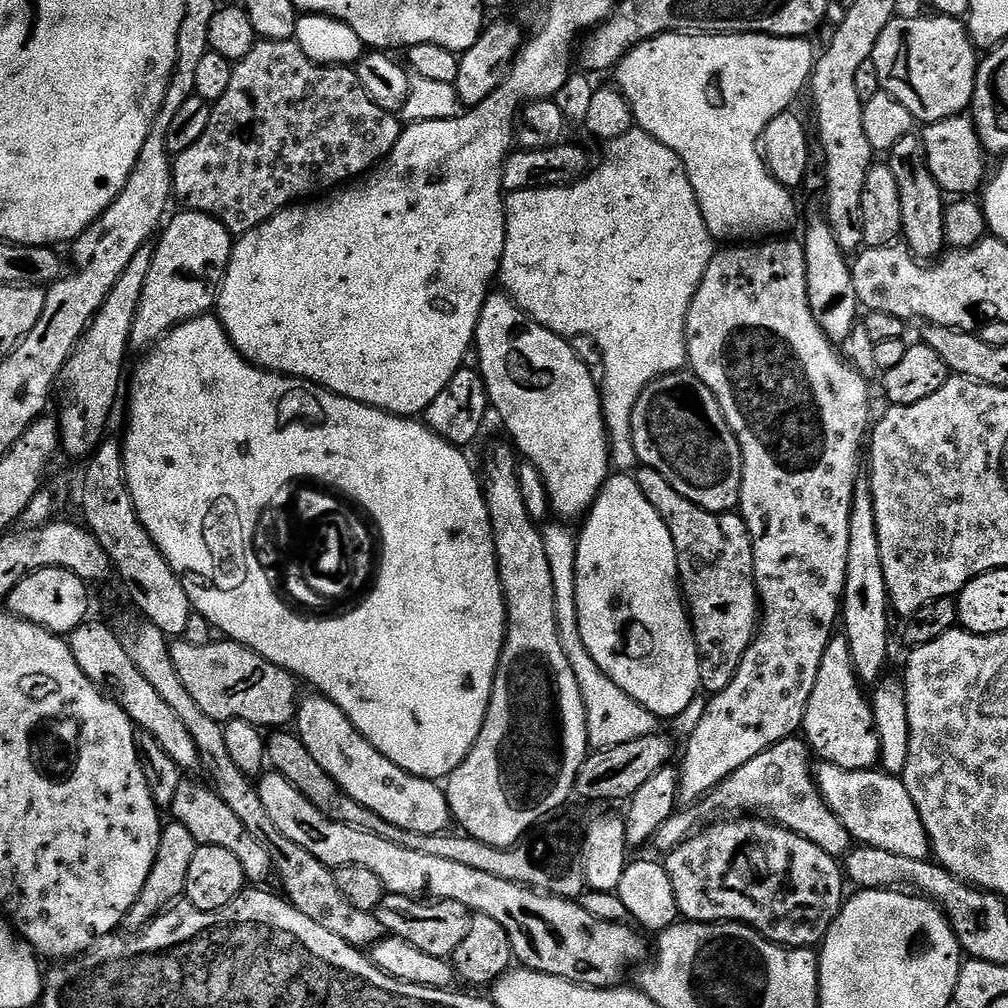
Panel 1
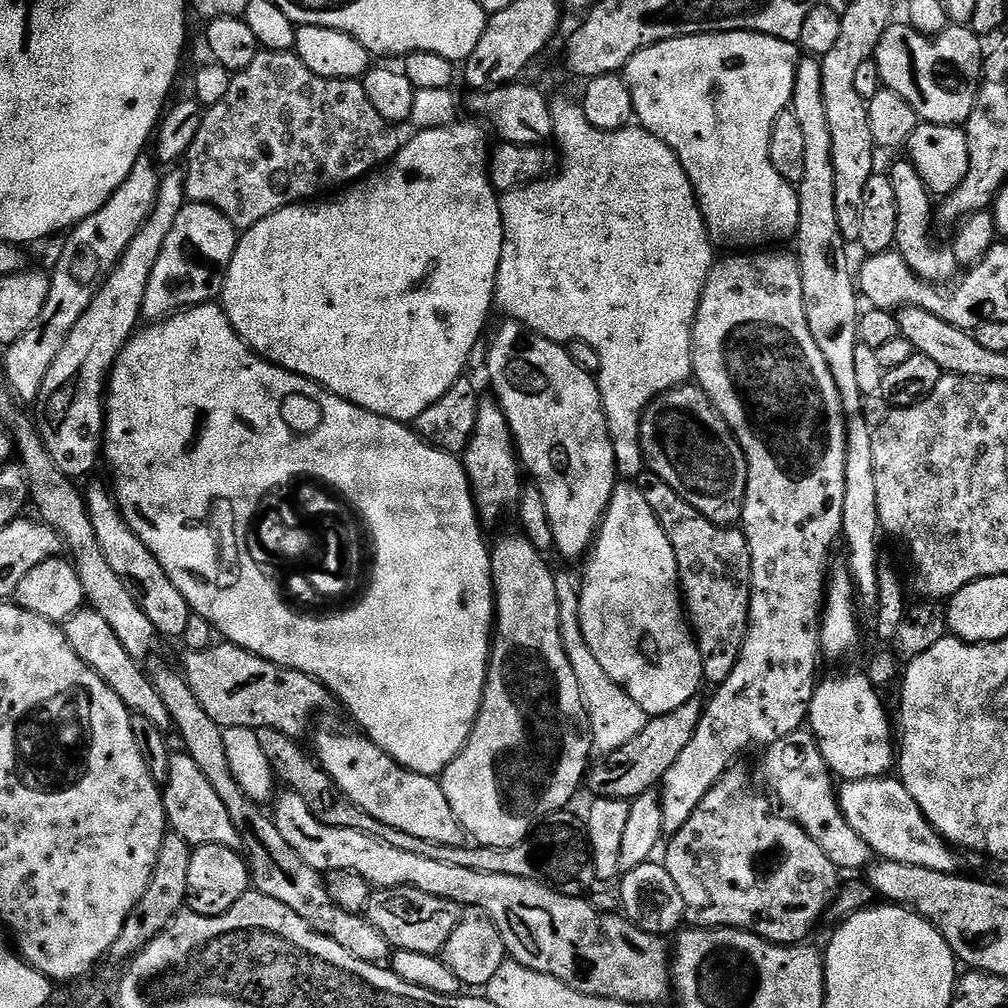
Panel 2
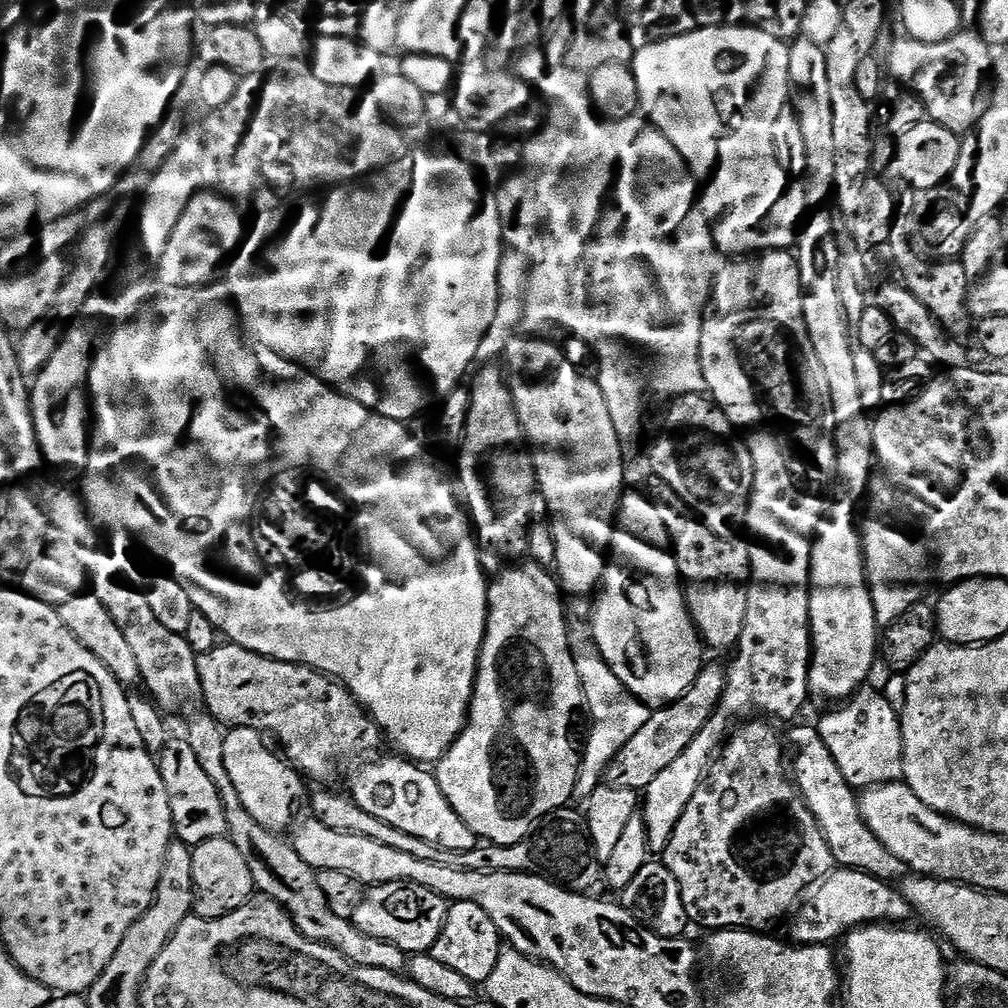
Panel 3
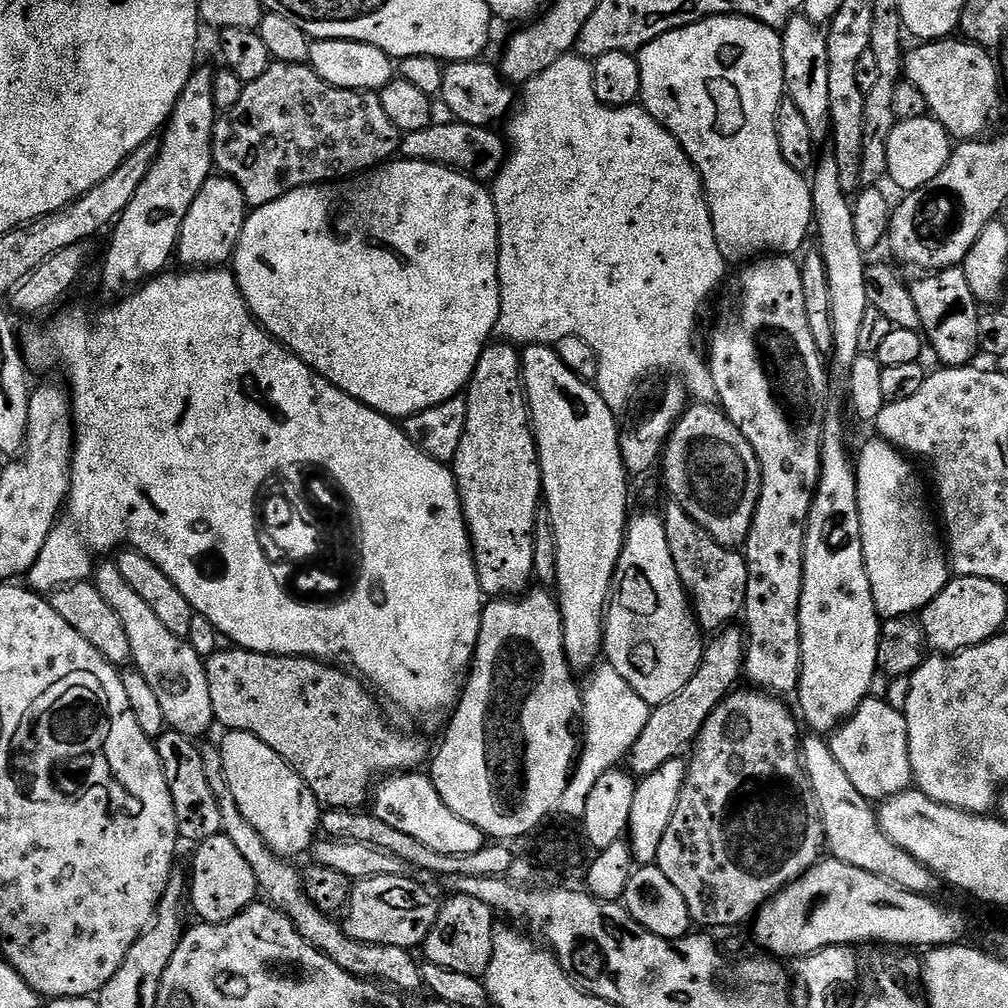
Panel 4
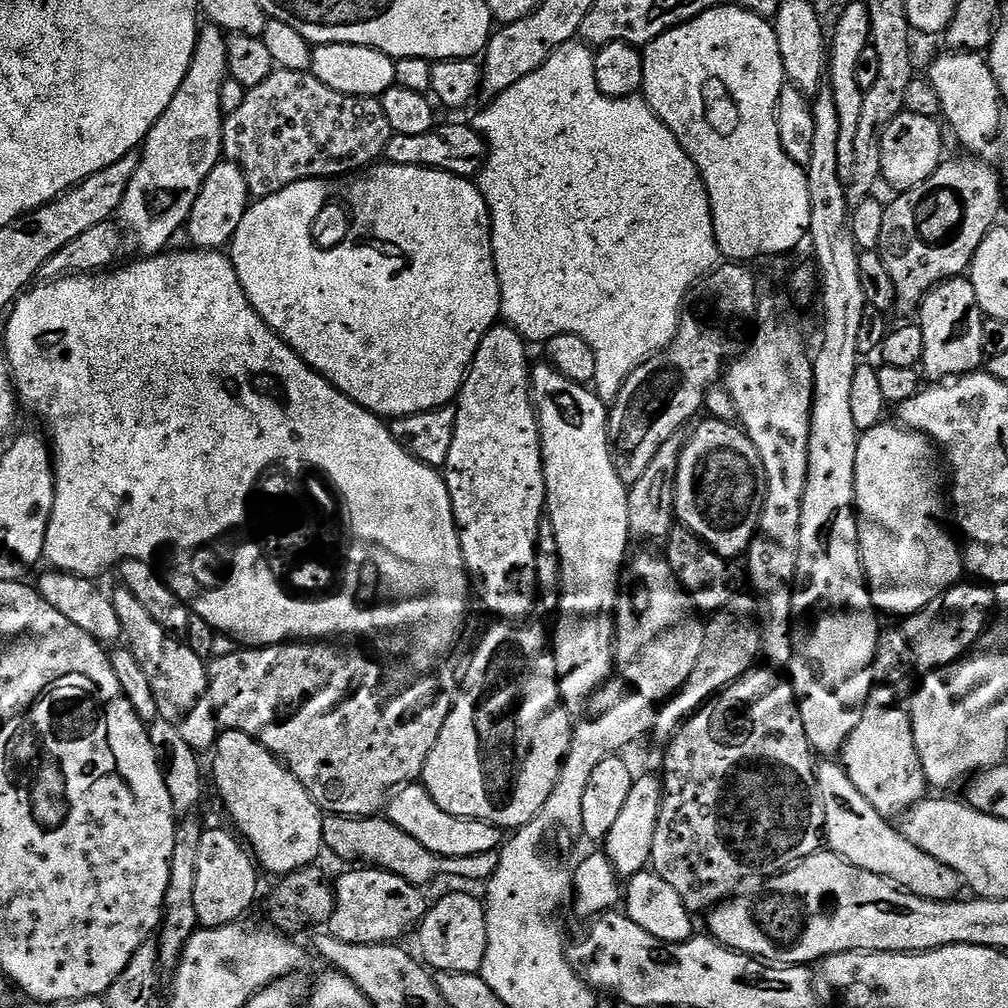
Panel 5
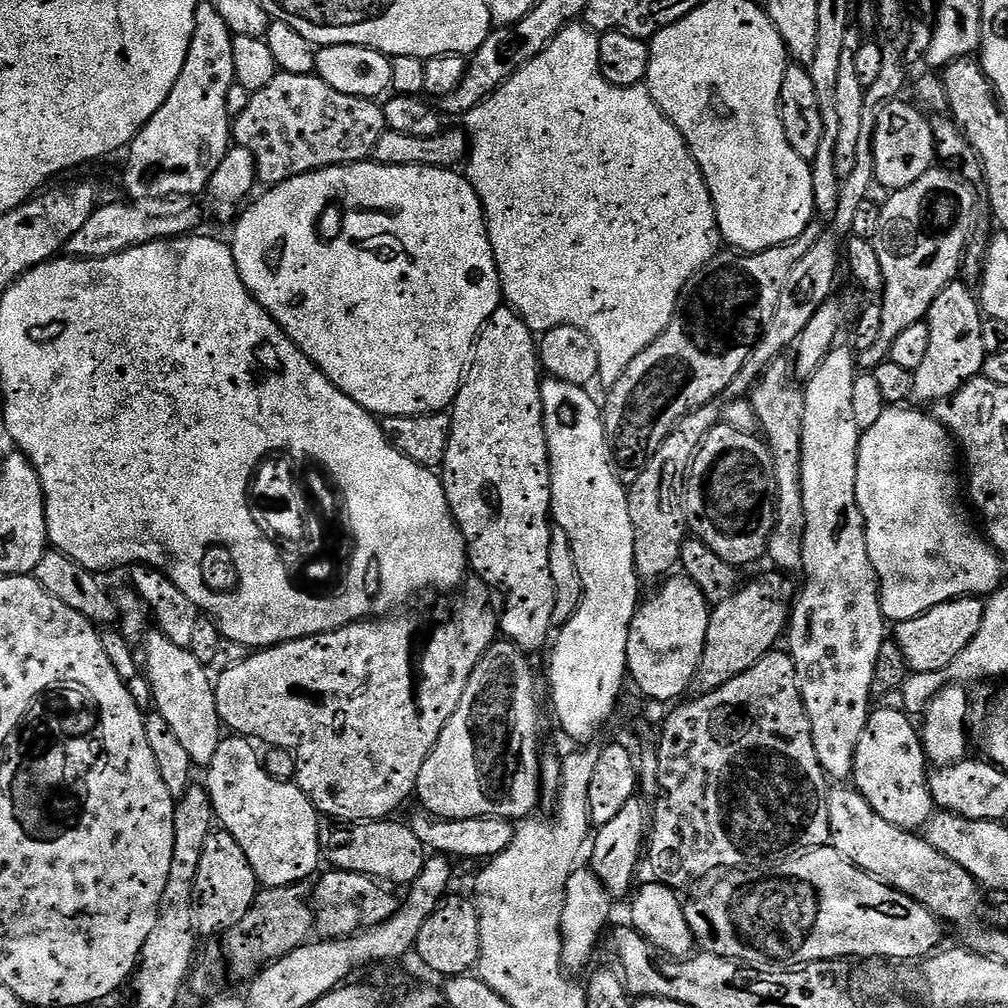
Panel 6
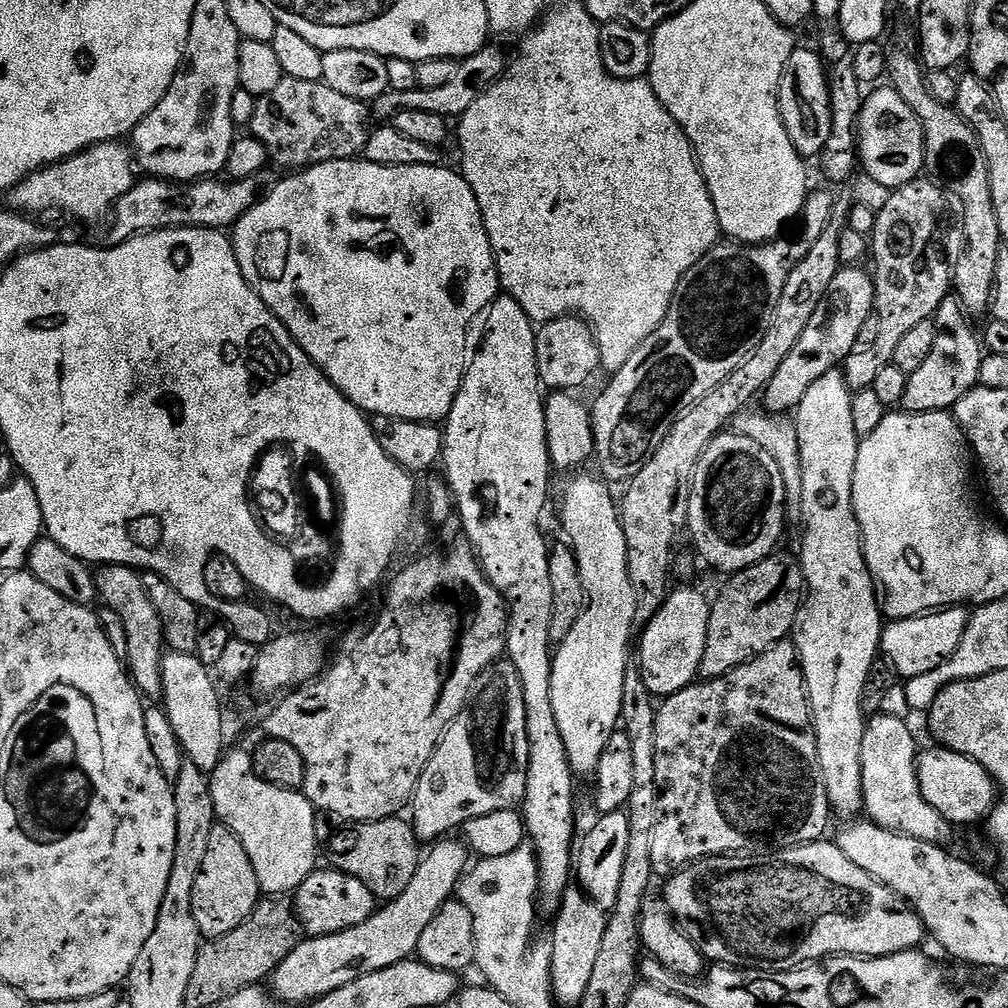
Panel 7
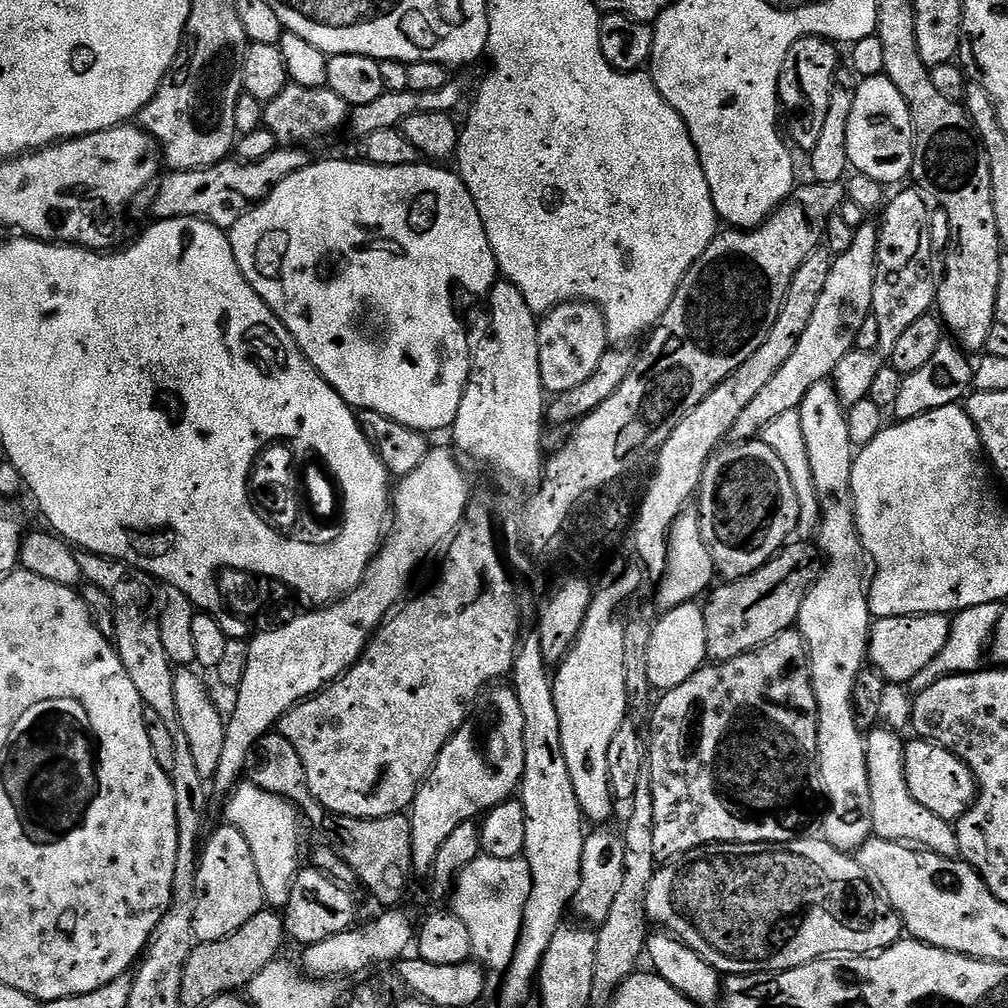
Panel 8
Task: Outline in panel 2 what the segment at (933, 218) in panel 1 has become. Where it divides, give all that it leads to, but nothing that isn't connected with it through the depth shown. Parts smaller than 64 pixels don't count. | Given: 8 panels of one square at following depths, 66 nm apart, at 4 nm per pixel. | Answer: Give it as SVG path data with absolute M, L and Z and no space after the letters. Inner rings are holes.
M911 162L897 163L890 173L890 179L894 186L894 196L898 202L898 234L895 247L900 255L914 269L917 276L924 280L941 282L940 280L953 279L952 281L955 281L962 265L947 243L939 244L932 237L932 212L934 216L932 199L934 196L924 183L924 179L921 178L915 164Z

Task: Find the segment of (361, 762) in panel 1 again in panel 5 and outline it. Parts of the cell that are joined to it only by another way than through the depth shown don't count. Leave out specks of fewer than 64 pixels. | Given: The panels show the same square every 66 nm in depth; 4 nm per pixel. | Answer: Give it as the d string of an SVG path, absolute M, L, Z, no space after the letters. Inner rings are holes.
M423 783L406 784L389 799L386 805L386 818L394 822L410 838L418 838L426 850L430 850L435 856L449 856L450 858L466 858L474 854L486 854L495 852L501 847L501 829L495 824L489 824L487 820L471 820L465 816L455 816L444 812L434 798L424 789Z

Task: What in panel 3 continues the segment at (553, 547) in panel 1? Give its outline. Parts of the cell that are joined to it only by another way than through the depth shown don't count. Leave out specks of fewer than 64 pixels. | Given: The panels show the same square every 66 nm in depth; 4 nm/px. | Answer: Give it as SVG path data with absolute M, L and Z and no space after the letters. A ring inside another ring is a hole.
M595 650L575 653L578 678L582 678L582 690L586 701L587 715L592 715L592 729L587 729L586 743L582 748L580 773L576 779L576 796L587 798L602 783L608 763L615 758L618 750L646 726L650 715L649 705L628 691L628 687L610 670L610 666Z

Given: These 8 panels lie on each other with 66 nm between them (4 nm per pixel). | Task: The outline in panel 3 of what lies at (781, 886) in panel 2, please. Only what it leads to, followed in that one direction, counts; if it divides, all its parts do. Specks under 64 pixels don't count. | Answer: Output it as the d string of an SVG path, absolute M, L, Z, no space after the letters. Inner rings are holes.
M753 718L729 735L709 767L706 782L694 790L690 806L682 810L682 818L678 818L678 826L674 826L674 834L670 834L670 842L662 854L663 864L678 878L682 906L686 906L689 921L707 930L767 929L764 928L767 924L793 911L806 888L819 885L834 871L824 831L795 783L784 777L785 745L771 726L767 719Z

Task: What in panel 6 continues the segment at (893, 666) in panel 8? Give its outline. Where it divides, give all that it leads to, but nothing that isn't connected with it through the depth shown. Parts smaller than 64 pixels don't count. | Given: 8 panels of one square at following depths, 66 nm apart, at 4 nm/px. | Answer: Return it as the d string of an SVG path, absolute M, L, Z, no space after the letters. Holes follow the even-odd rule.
M974 596L949 600L923 612L918 618L899 621L895 625L894 643L902 650L913 673L942 671L969 645L982 626L985 601Z

